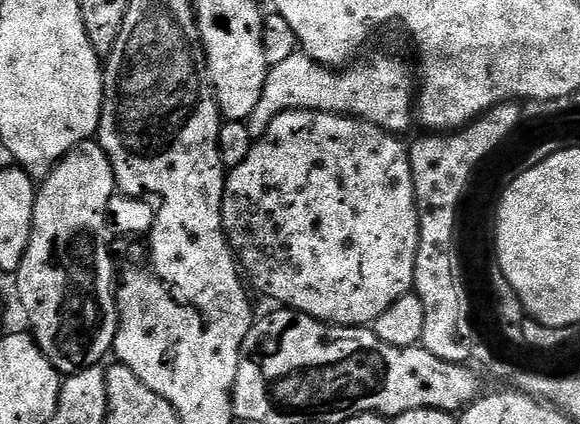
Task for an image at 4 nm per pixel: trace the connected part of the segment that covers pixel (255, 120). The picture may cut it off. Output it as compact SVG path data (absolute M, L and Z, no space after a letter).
M296 53L288 57L288 61L280 61L280 65L267 70L264 93L260 93L256 109L252 109L250 118L245 120L246 128L250 130L251 135L257 137L263 135L276 116L285 111L330 111L334 115L352 115L356 119L366 119L369 123L384 128L385 131L403 133L402 131L409 129L410 119L412 123L416 115L415 72L413 75L409 65L398 55L374 55L371 59L364 59L345 69L325 67L304 53Z

